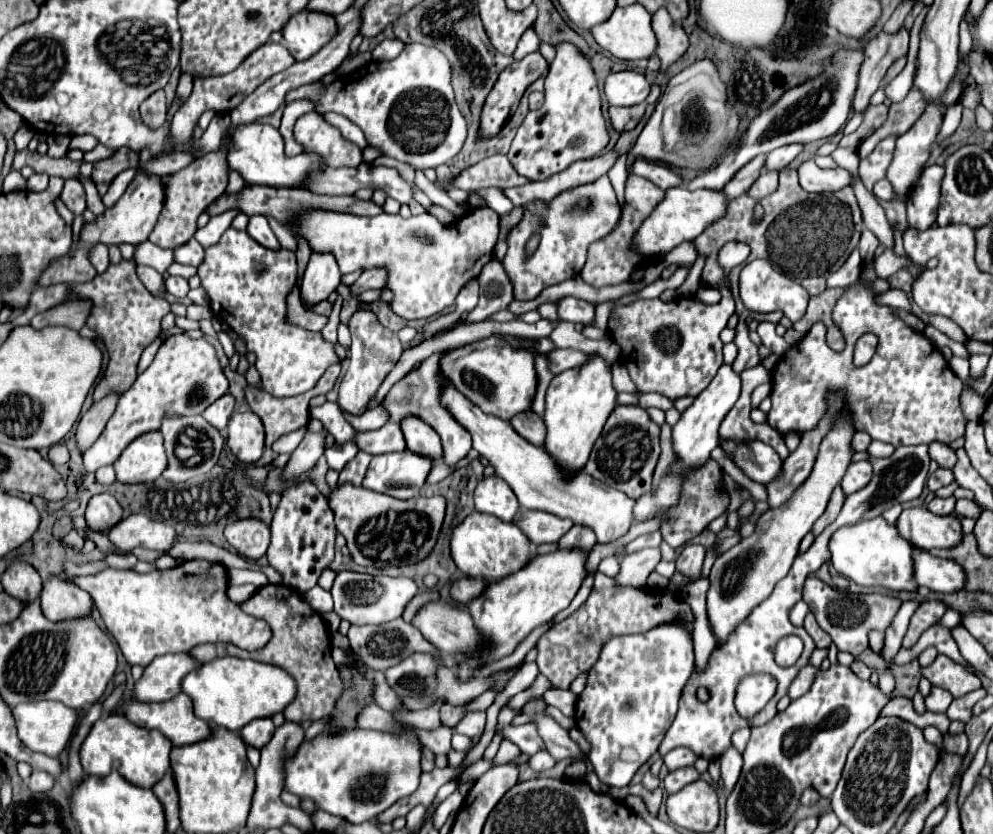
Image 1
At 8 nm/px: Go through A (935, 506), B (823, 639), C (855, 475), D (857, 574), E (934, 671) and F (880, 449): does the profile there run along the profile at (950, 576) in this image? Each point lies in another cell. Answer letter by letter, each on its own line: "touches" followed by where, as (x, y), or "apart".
A: apart
B: apart
C: apart
D: touches (914, 569)
E: apart
F: apart

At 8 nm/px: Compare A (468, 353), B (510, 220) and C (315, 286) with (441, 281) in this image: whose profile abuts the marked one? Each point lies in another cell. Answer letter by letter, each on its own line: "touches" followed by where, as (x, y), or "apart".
A: apart
B: touches (498, 228)
C: touches (333, 255)

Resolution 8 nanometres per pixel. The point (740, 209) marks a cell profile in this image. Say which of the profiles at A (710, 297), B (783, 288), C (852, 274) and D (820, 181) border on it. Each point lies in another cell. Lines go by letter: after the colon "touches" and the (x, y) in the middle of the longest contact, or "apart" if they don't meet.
A: touches (711, 287)
B: touches (782, 272)
C: touches (839, 268)
D: touches (808, 191)

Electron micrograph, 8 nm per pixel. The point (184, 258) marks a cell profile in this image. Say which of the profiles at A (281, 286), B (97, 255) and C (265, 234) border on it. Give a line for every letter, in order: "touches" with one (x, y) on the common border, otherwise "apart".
A: touches (203, 257)
B: apart
C: apart

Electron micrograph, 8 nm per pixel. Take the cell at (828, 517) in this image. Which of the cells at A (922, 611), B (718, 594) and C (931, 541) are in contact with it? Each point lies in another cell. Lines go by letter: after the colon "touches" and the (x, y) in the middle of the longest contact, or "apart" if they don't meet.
A: apart
B: touches (825, 508)
C: apart

